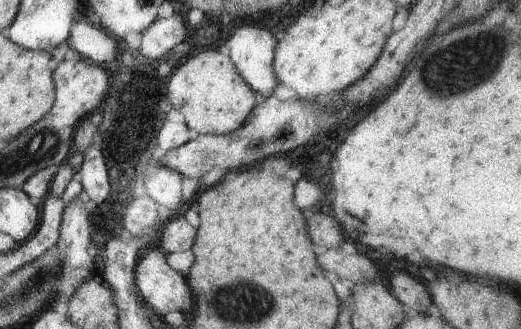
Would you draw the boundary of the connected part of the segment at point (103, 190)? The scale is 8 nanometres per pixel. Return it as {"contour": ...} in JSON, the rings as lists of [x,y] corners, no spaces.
{"contour":[[[93,143],[85,151],[83,165],[78,171],[78,179],[82,185],[84,198],[95,201],[97,205],[103,203],[111,193],[105,160],[99,143]]]}

